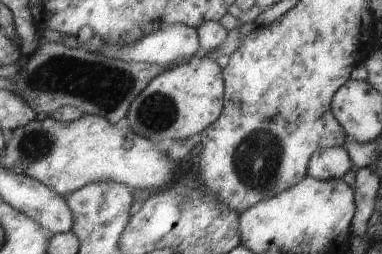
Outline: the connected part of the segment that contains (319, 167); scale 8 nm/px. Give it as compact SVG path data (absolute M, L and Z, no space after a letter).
M343 146L321 148L310 158L308 175L318 180L340 180L348 170L355 169Z

